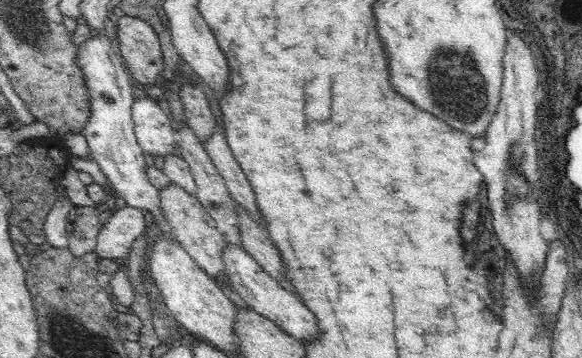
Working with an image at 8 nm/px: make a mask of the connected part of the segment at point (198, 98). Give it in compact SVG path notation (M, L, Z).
M193 82L181 85L179 99L185 109L186 121L189 122L191 129L199 136L201 143L207 141L209 135L215 133L217 121L211 113L211 107L203 90Z

